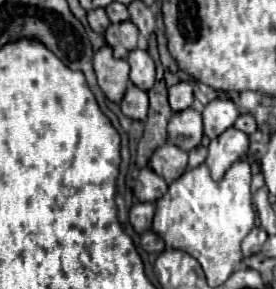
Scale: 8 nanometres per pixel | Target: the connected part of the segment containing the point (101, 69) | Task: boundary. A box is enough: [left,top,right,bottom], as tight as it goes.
[94,46,130,102]

